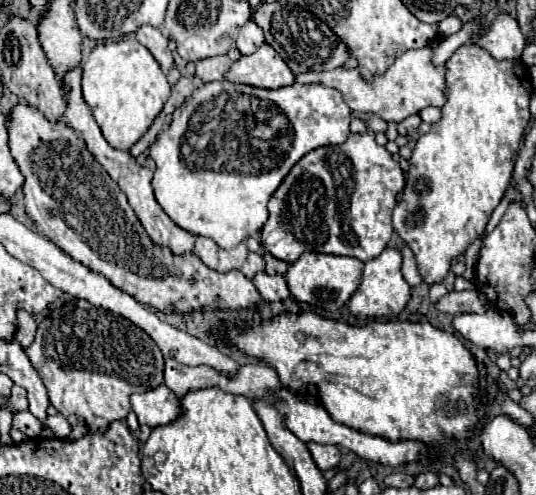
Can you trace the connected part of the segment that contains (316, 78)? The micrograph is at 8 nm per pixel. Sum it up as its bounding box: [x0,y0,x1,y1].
[296,46,446,122]

